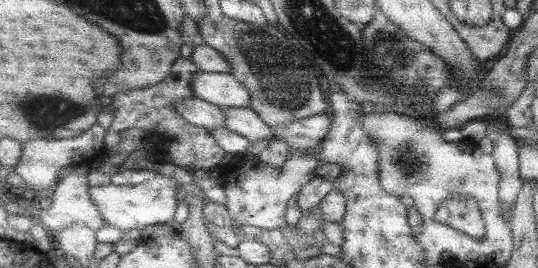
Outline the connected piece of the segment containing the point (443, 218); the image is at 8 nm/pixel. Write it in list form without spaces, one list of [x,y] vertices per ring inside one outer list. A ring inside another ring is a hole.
[[[469,195],[451,197],[442,203],[436,215],[439,222],[458,229],[480,241],[487,236],[482,209]]]

